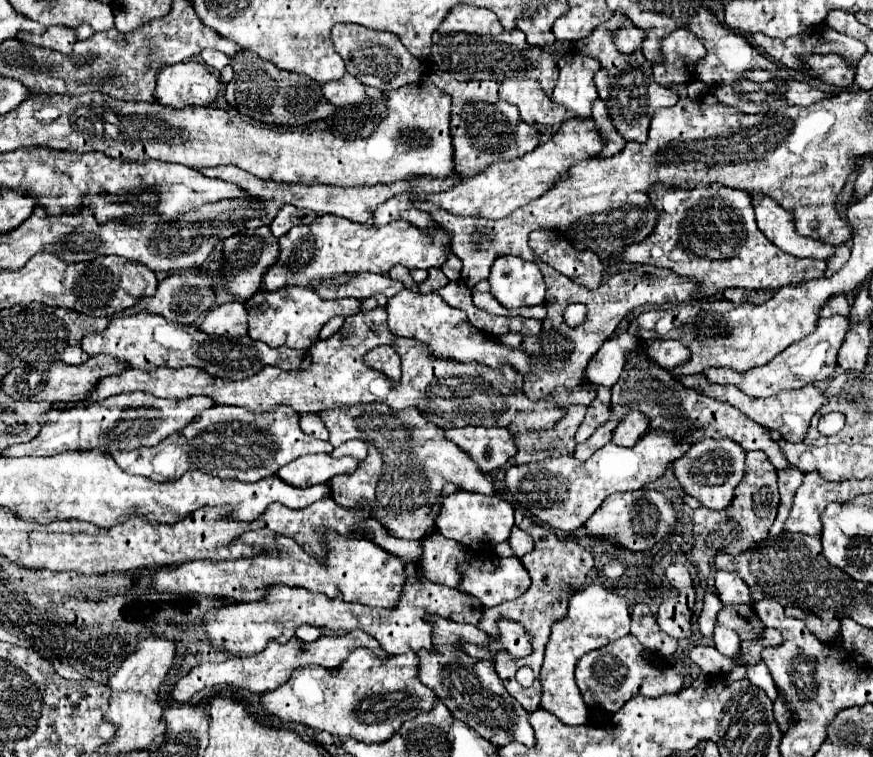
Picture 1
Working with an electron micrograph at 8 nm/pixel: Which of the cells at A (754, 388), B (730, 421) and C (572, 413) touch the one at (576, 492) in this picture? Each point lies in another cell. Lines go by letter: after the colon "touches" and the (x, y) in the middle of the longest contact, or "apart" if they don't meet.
A: apart
B: touches (671, 435)
C: touches (540, 460)

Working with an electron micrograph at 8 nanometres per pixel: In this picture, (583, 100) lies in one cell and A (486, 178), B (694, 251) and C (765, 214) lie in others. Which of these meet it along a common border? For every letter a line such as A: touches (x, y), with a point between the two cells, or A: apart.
A: touches (579, 117)
B: apart
C: apart

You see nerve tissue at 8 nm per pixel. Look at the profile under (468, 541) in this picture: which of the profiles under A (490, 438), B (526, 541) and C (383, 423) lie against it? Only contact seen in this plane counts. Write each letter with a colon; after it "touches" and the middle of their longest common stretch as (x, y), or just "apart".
A: apart
B: touches (510, 532)
C: touches (478, 492)

